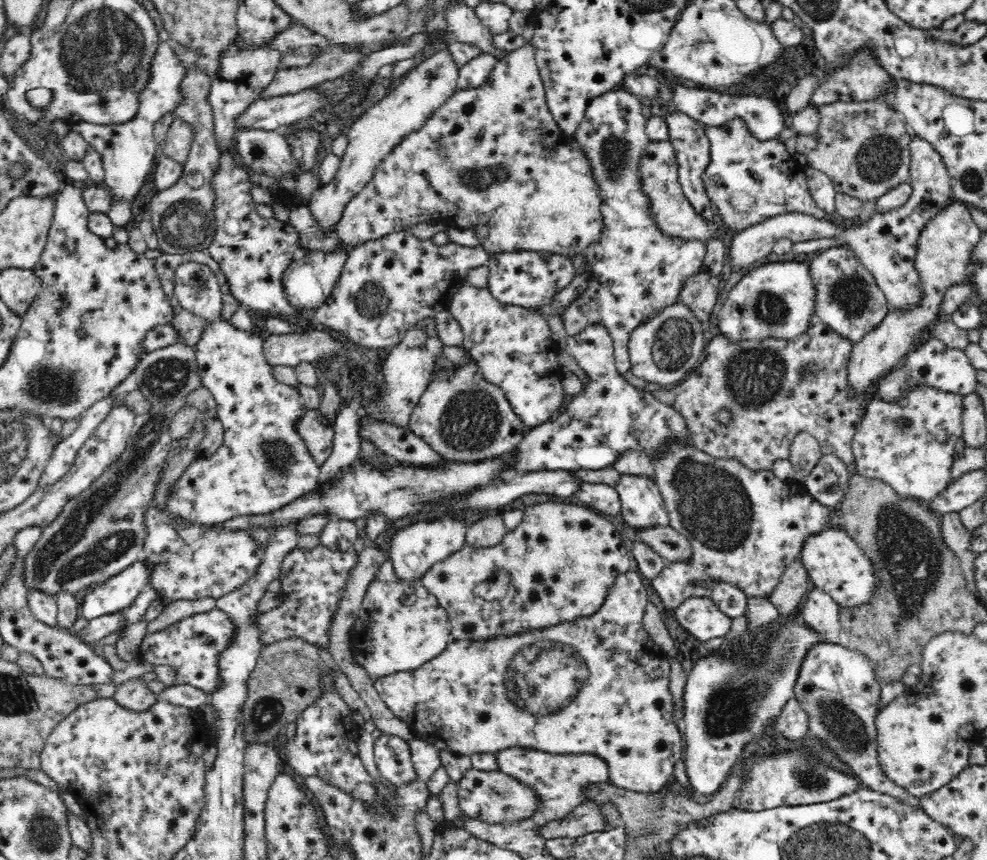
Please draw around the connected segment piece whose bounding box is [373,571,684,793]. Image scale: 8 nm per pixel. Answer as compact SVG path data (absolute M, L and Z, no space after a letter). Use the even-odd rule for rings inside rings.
M627 571L620 574L614 585L609 589L600 612L590 618L576 619L552 625L546 630L536 630L529 633L508 636L508 638L494 638L488 642L452 642L444 652L429 660L420 668L413 671L400 671L376 679L374 688L378 691L384 705L395 714L395 718L402 719L410 730L412 738L428 741L439 752L458 753L462 756L478 754L496 754L501 750L522 747L526 749L540 749L557 755L583 755L588 753L604 760L608 767L608 780L618 788L639 792L656 793L670 779L674 764L683 758L683 733L681 725L677 726L673 720L676 712L676 702L669 689L668 676L670 676L670 663L668 658L672 655L658 647L646 633L642 618L649 604L648 592L642 584L642 578L636 573Z

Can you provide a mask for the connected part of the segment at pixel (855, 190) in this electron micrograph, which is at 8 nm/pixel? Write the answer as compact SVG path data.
M837 101L816 108L820 114L818 129L812 135L795 136L796 156L806 166L826 174L837 193L863 202L909 182L912 136L899 112L881 102Z

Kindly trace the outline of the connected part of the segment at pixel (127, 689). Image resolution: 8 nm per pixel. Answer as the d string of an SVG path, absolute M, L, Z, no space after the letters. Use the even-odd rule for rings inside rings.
M134 679L117 687L112 699L125 710L140 714L150 710L159 698L148 689L146 683Z

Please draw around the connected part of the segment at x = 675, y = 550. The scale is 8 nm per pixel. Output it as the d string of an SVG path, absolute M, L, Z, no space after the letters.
M671 525L640 529L636 534L637 539L646 543L654 552L666 559L667 563L692 562L693 546Z

